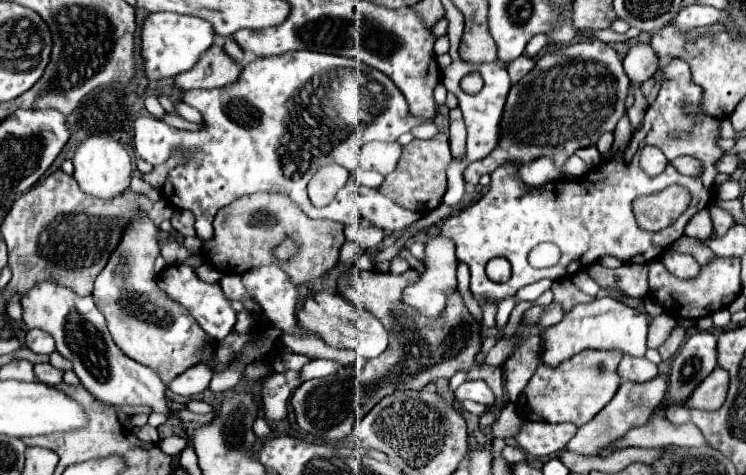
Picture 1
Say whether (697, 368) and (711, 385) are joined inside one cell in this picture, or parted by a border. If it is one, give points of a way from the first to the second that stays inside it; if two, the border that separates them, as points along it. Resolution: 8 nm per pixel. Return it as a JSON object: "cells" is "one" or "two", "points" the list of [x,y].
{"cells":"two","points":[[685,404],[686,400],[692,395],[692,392],[698,388],[699,383],[718,366]]}

